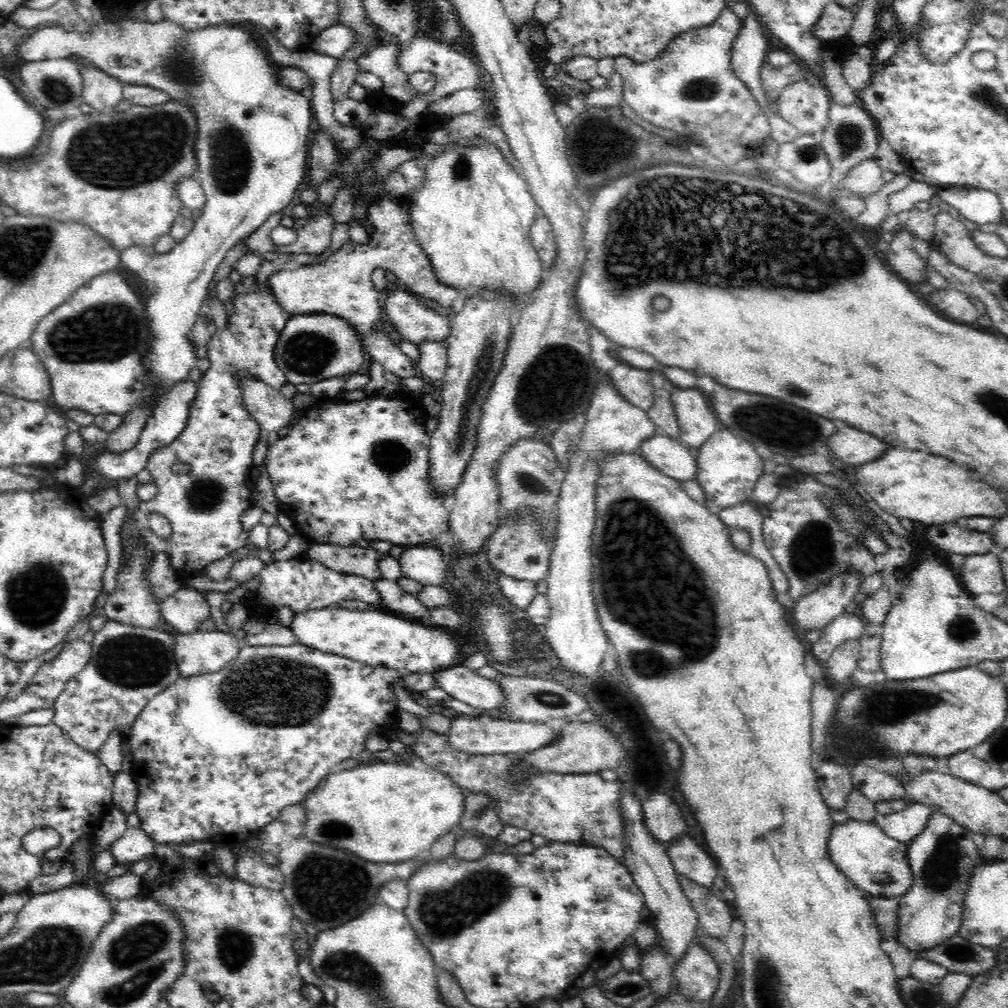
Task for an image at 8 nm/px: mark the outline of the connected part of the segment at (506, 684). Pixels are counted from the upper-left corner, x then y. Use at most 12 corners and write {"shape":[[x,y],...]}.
{"shape":[[510,675],[508,721],[546,723],[573,718],[586,700],[554,680]]}

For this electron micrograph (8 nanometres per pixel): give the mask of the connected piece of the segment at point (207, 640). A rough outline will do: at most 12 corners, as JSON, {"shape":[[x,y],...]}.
{"shape":[[218,630],[174,633],[182,677],[218,672],[242,648]]}

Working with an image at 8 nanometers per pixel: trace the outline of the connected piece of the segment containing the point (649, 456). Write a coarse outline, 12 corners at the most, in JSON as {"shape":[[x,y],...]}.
{"shape":[[658,433],[637,452],[668,477],[696,478],[696,459]]}

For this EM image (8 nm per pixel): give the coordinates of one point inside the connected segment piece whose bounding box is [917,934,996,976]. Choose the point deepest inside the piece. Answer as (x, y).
(957, 954)

